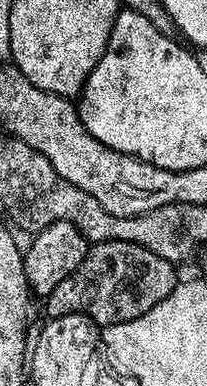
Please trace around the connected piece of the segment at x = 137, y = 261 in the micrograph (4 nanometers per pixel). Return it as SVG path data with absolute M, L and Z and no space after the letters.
M98 242L90 245L84 260L62 280L59 288L44 299L46 319L85 314L98 328L116 328L127 320L135 320L155 304L159 304L177 287L178 267L163 256L155 256L142 246L133 242Z

